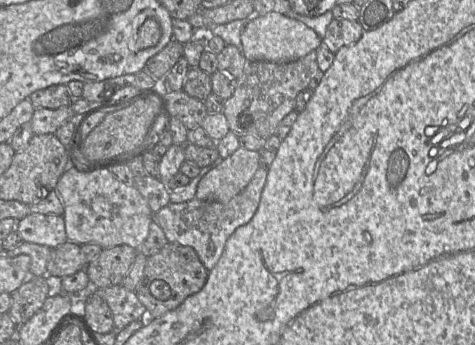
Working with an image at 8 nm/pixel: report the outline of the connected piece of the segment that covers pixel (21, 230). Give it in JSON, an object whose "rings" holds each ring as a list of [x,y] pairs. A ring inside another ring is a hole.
{"rings":[[[29,213],[17,221],[16,231],[23,242],[45,245],[51,249],[68,241],[62,215]]]}

